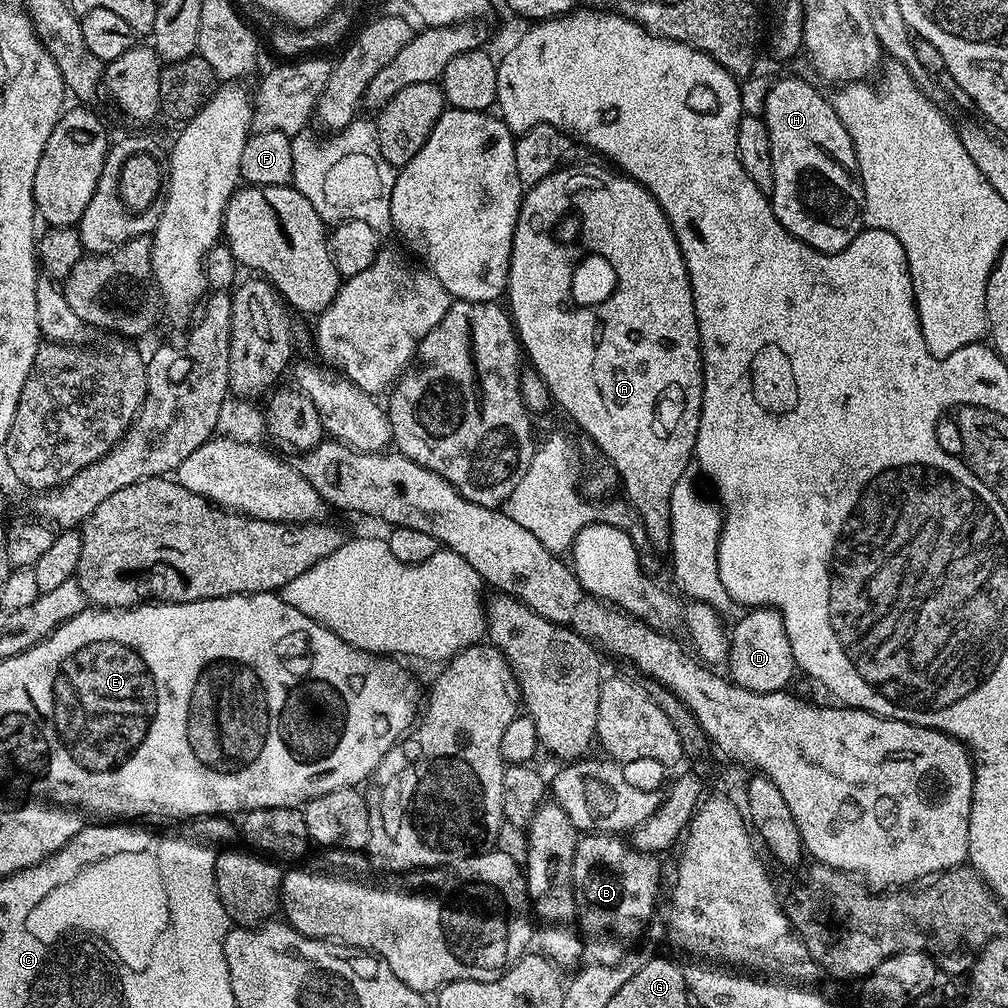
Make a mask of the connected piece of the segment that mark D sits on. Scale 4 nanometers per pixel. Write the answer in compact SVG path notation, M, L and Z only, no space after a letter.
M752 608L731 625L726 675L739 688L751 692L783 692L797 672L794 650L790 650L790 638L786 634L786 622L782 622L782 614L777 608Z

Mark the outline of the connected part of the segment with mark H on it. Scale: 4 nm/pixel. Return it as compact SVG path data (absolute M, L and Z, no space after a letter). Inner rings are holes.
M796 76L773 79L766 94L762 119L772 143L774 186L770 199L778 222L782 222L784 229L794 238L819 252L833 253L850 246L852 239L862 231L864 191L860 188L850 134L846 134L846 126L842 126L831 99L823 96L808 80L799 80Z

